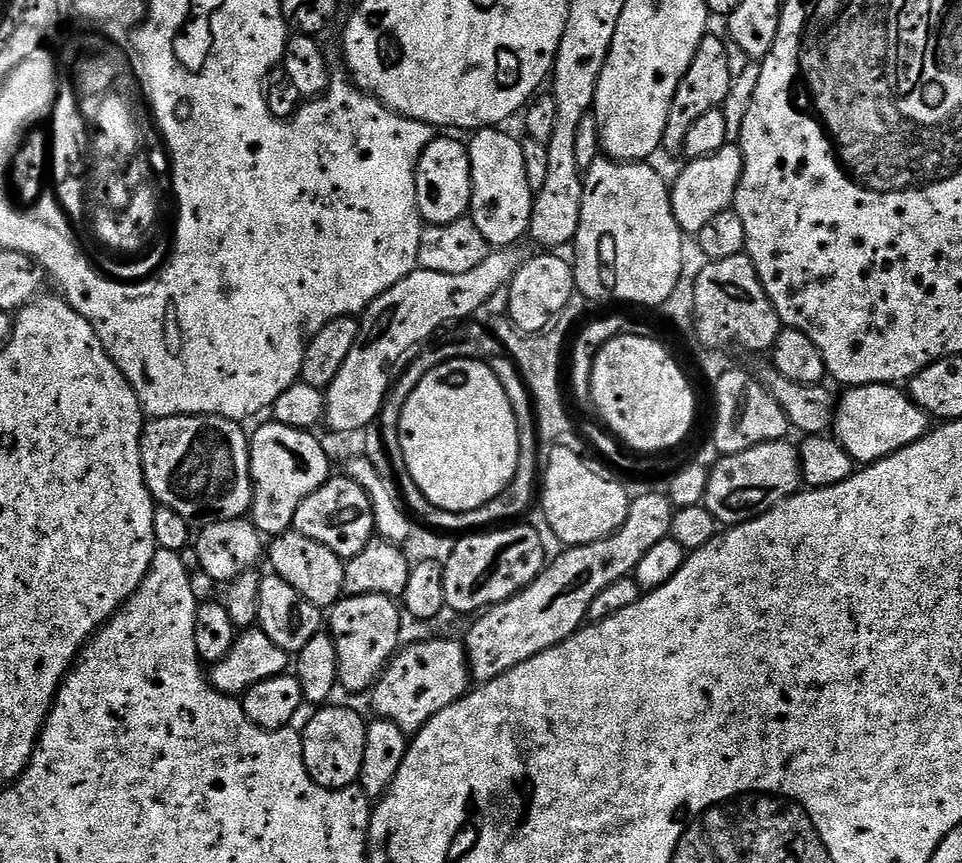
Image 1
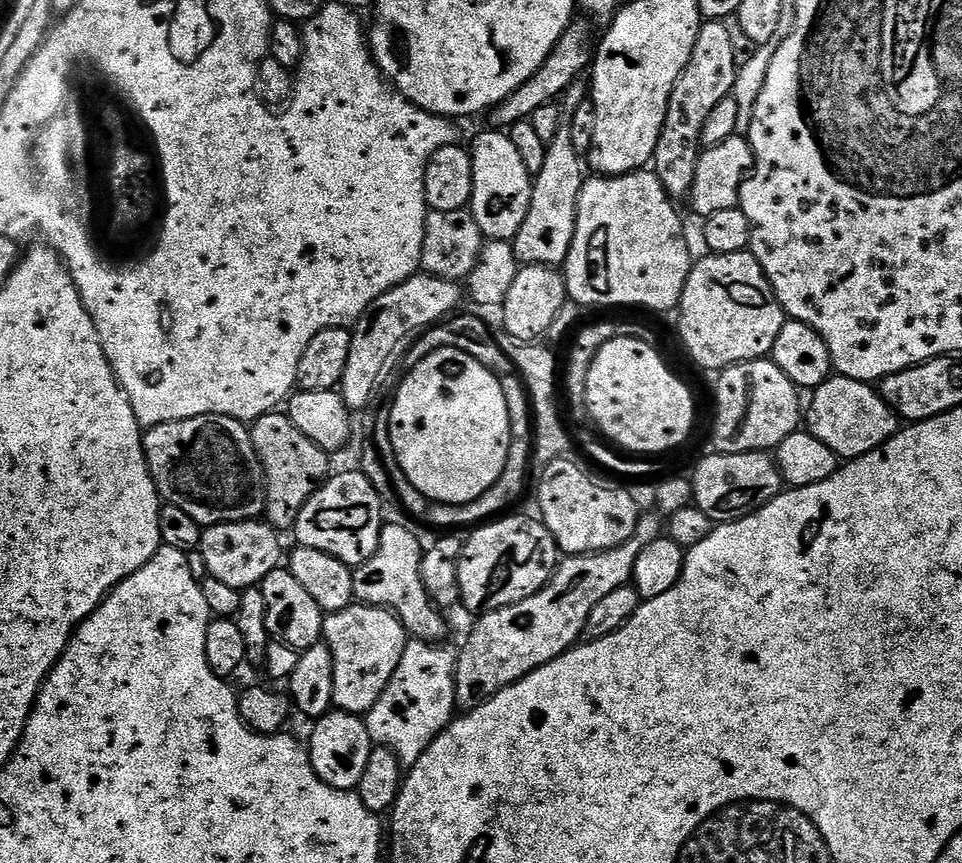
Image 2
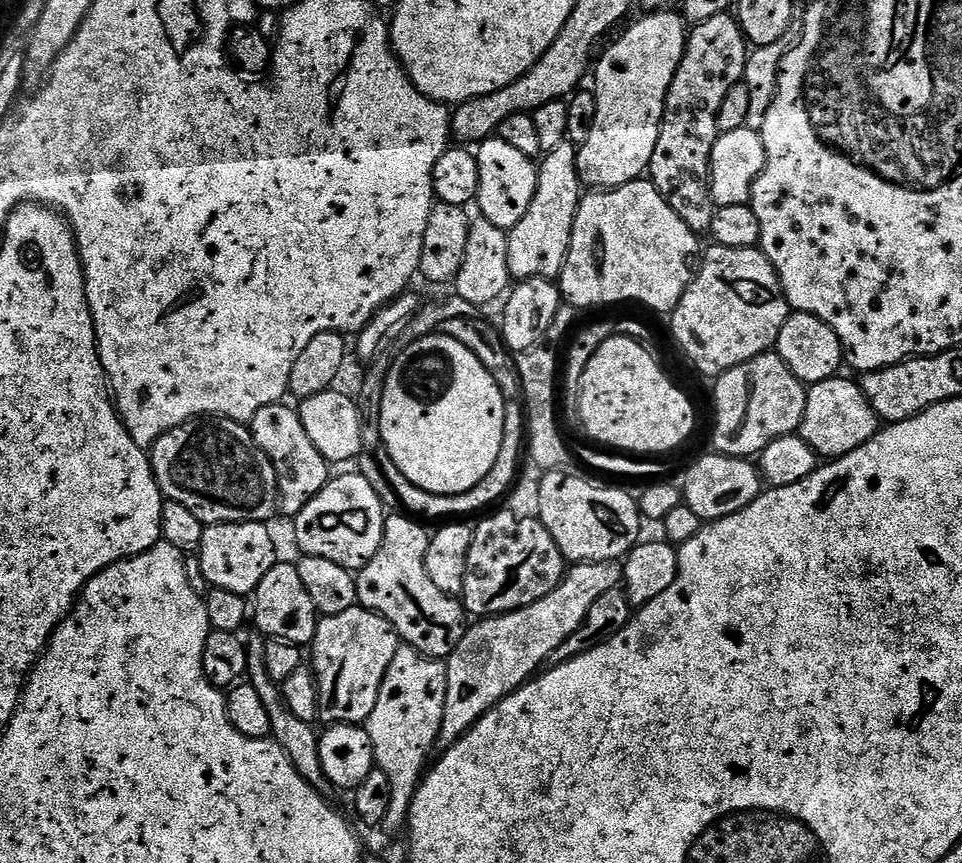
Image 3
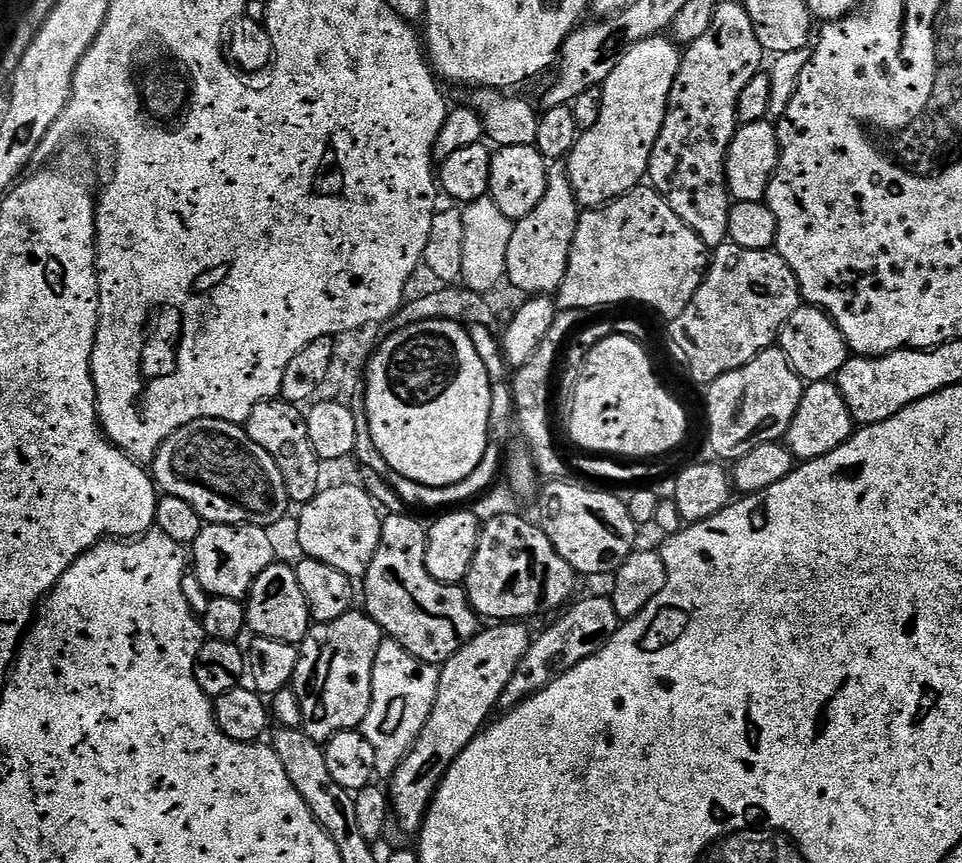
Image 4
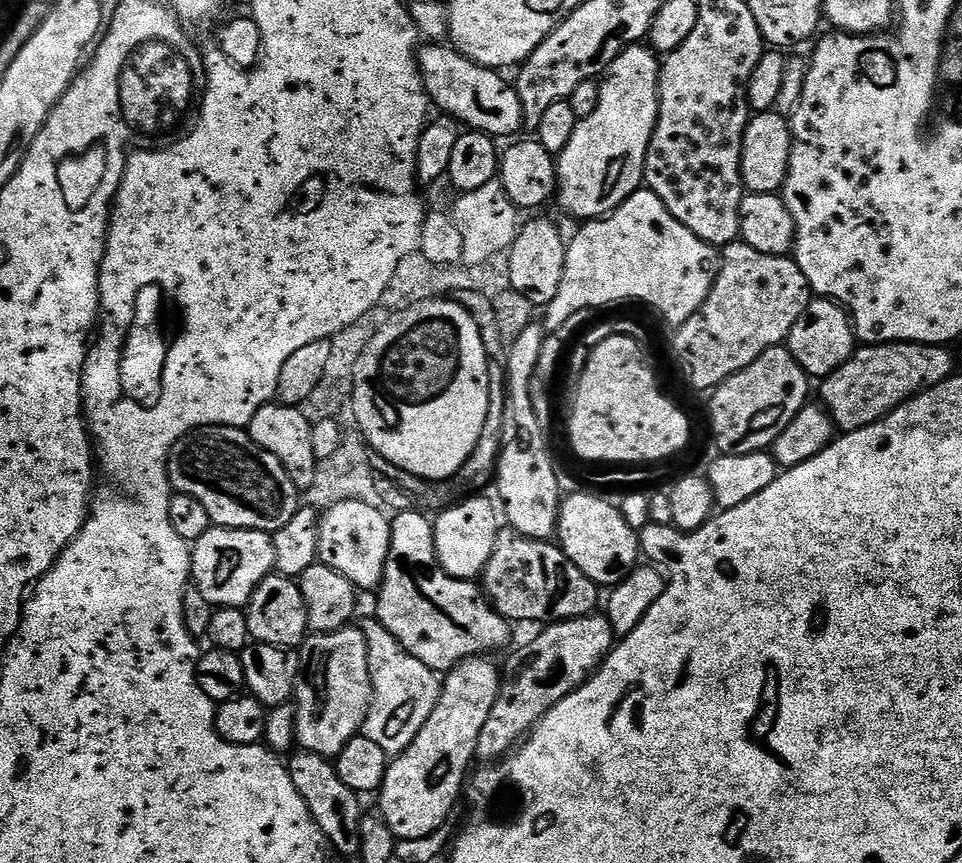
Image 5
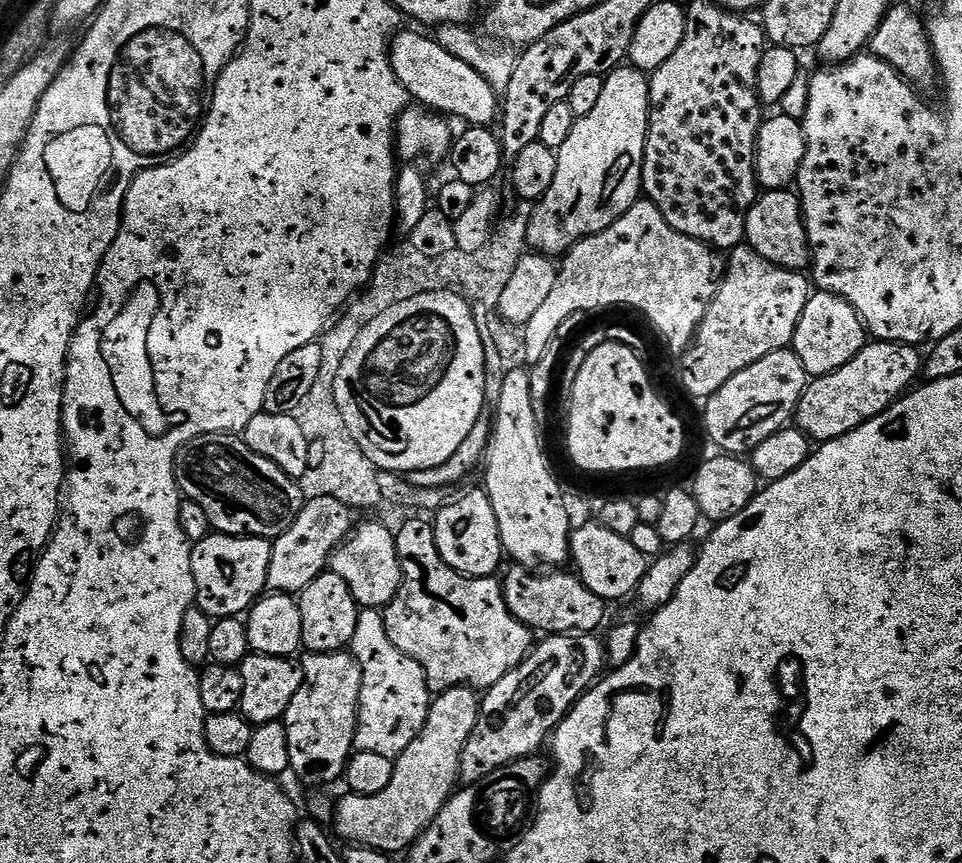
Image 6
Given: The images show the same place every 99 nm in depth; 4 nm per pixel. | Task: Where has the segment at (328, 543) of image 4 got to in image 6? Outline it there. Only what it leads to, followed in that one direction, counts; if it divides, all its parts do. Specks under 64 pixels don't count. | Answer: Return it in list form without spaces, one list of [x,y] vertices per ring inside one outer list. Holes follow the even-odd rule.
[[[364,524],[353,531],[351,537],[344,541],[332,554],[330,570],[350,586],[350,594],[361,609],[387,608],[400,589],[402,572],[396,553],[396,538],[393,529],[384,524]]]

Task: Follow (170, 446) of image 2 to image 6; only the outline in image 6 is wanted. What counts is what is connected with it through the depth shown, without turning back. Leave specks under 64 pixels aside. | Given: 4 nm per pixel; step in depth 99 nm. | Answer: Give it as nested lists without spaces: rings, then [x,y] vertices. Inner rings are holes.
[[[207,432],[178,450],[176,486],[187,499],[206,510],[213,529],[225,536],[280,536],[290,530],[306,503],[293,477],[262,454],[254,454],[239,435],[227,432]]]

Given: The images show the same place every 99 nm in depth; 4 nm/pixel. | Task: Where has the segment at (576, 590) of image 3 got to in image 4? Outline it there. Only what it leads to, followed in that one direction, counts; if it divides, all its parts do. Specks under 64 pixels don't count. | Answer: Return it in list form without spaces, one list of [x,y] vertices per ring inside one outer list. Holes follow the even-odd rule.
[[[500,622],[488,626],[485,632],[484,629],[477,631],[476,636],[461,643],[458,654],[440,668],[440,693],[436,695],[434,710],[415,746],[390,780],[390,808],[395,819],[396,816],[400,819],[399,827],[405,833],[415,833],[424,823],[450,766],[489,723],[488,715],[497,711],[510,678],[514,678],[520,661],[534,641],[524,627],[520,622]]]

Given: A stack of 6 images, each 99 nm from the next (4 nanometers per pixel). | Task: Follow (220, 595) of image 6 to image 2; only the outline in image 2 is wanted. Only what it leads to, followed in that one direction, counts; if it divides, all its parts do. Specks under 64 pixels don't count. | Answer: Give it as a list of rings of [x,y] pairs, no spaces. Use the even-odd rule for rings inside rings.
[[[239,520],[233,524],[213,524],[200,534],[199,550],[205,559],[207,575],[231,588],[255,588],[276,568],[281,567],[280,540],[275,528],[266,522]]]

